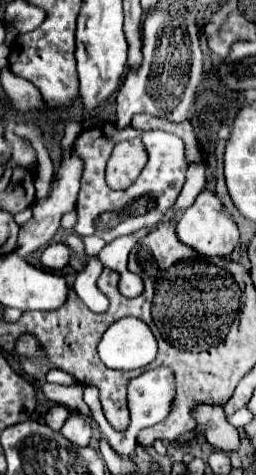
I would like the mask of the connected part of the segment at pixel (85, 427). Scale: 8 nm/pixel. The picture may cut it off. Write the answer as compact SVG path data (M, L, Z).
M72 413L70 419L66 419L66 423L62 427L62 435L68 441L72 441L74 445L86 447L90 443L90 425L88 425L88 421L82 415Z

